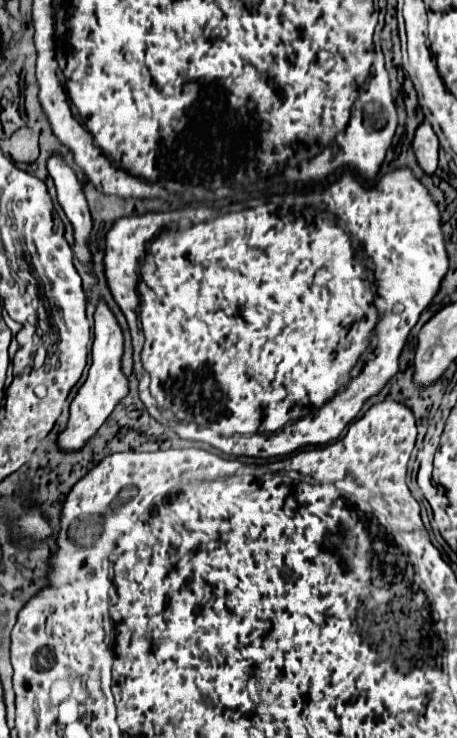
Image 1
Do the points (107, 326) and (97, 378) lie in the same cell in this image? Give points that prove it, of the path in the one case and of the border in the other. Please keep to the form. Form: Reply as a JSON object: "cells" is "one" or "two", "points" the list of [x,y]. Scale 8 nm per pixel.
{"cells":"one","points":[[101,352]]}

